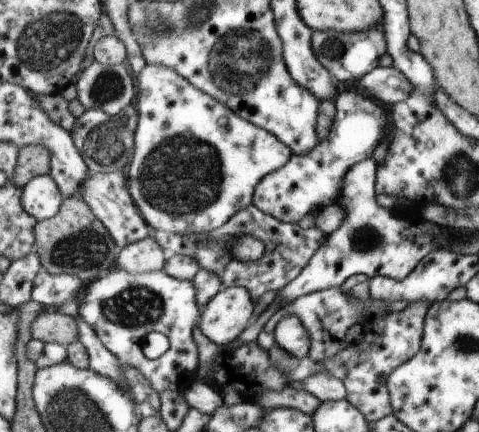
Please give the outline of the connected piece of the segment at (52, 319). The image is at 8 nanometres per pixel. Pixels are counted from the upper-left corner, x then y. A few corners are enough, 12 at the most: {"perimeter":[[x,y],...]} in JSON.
{"perimeter":[[44,310],[32,338],[70,346],[78,338],[72,316]]}

